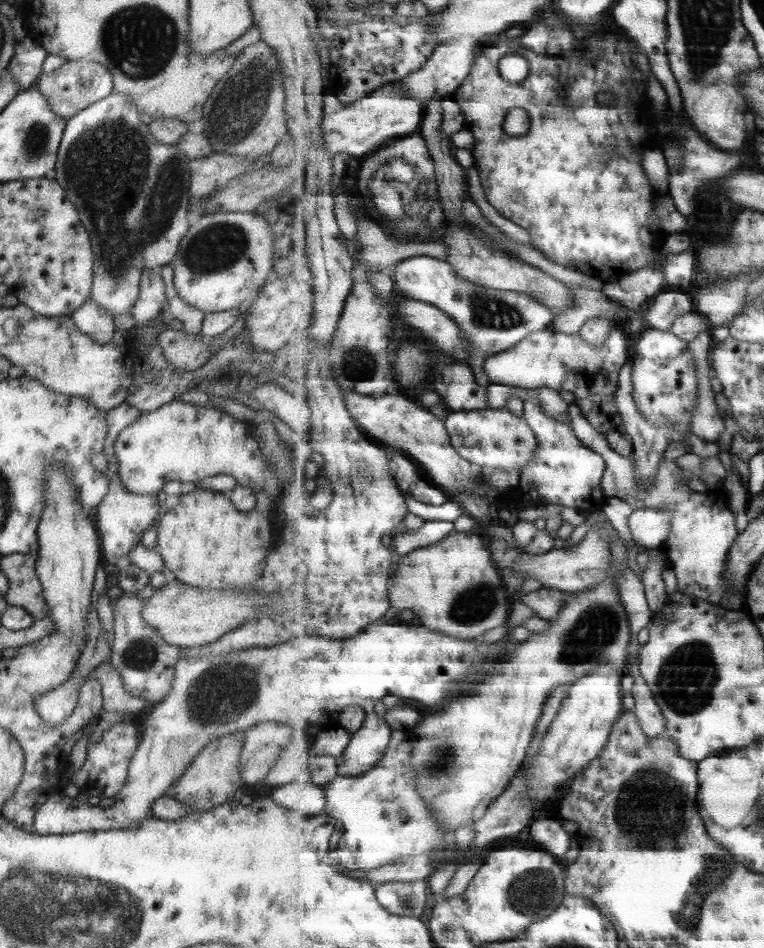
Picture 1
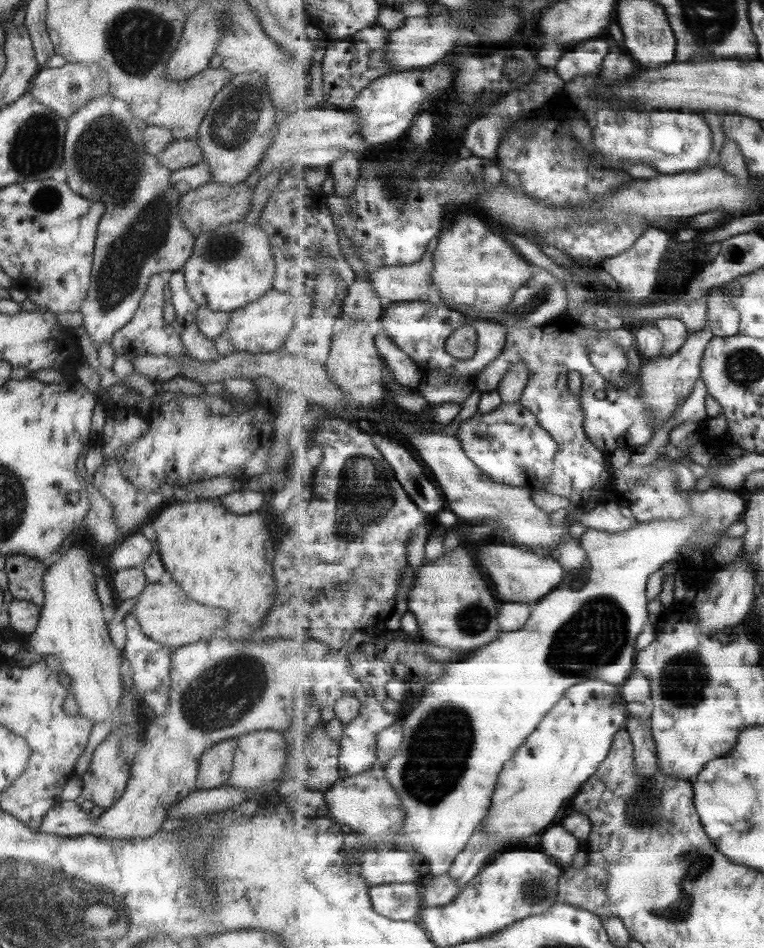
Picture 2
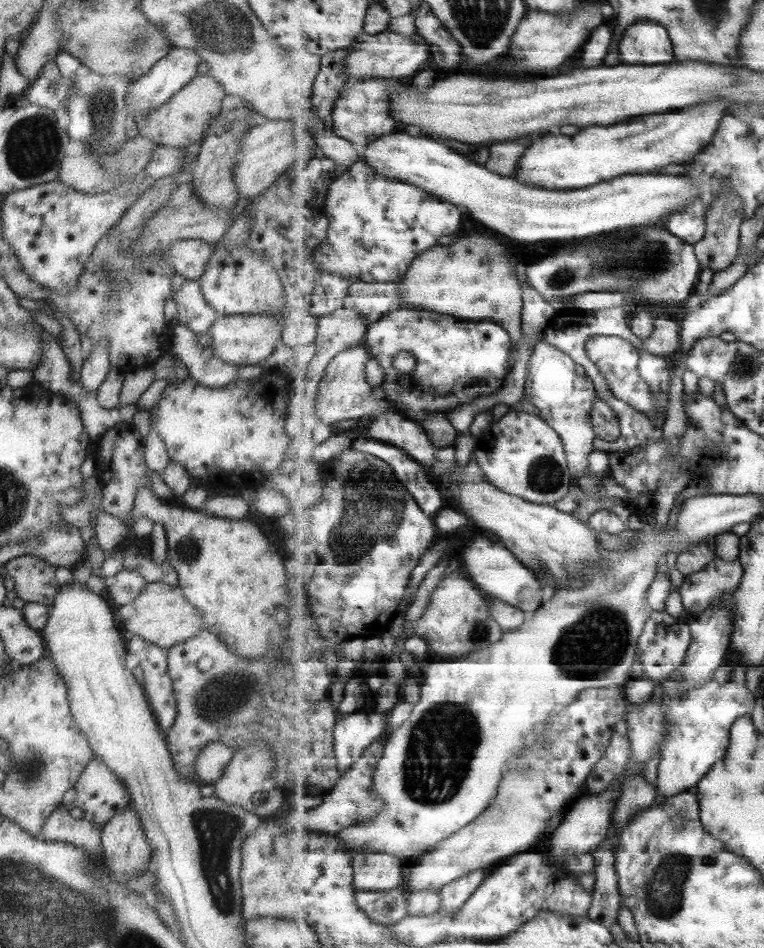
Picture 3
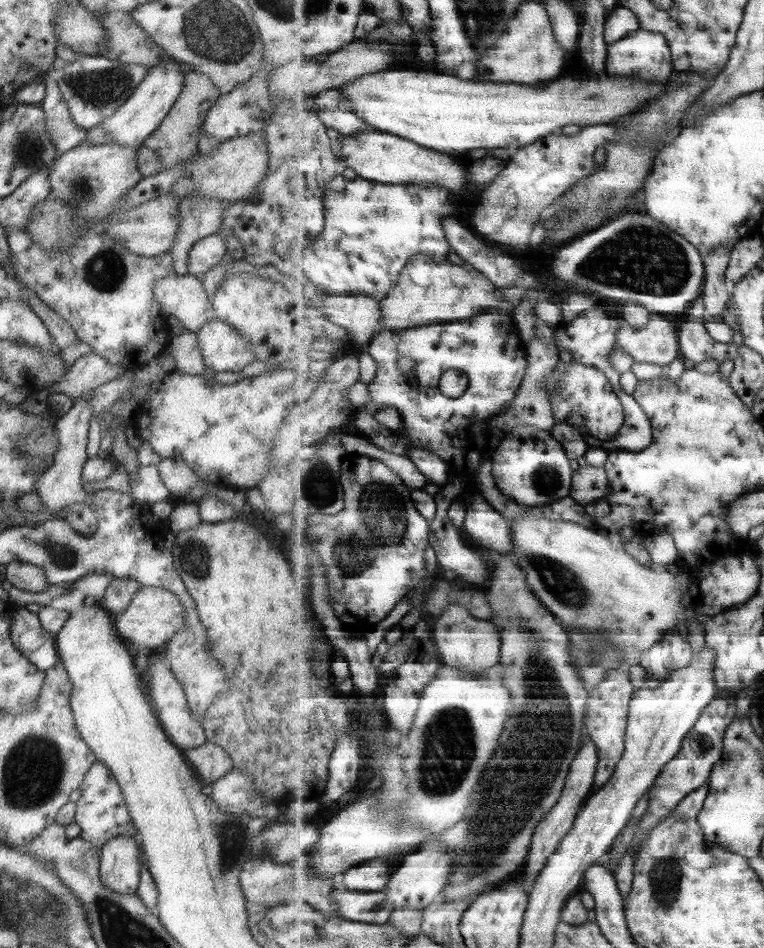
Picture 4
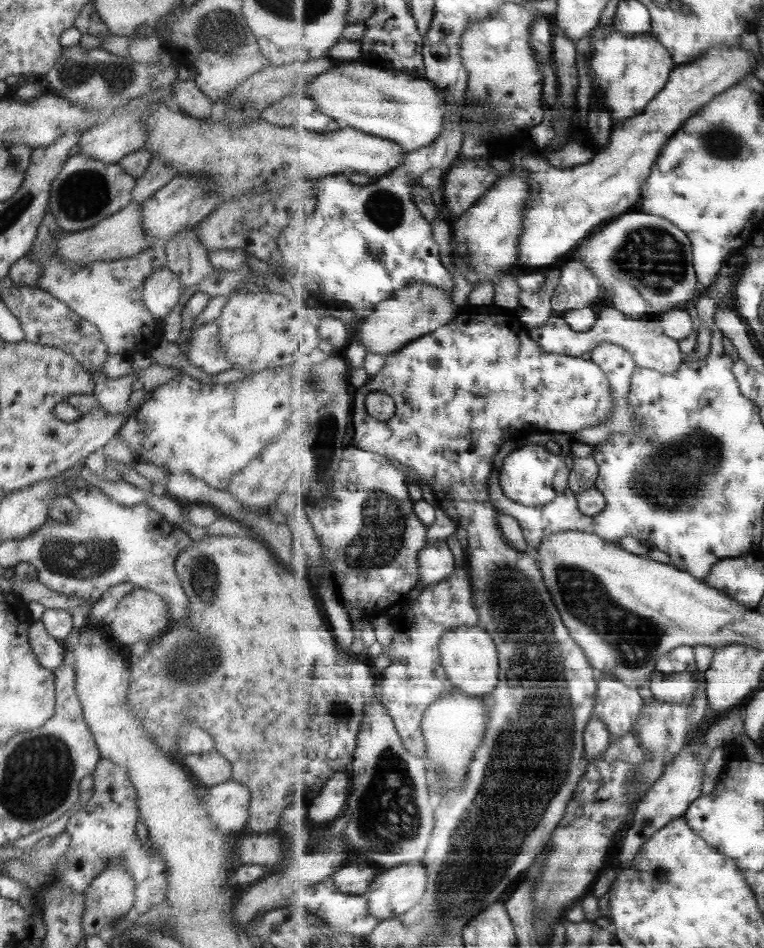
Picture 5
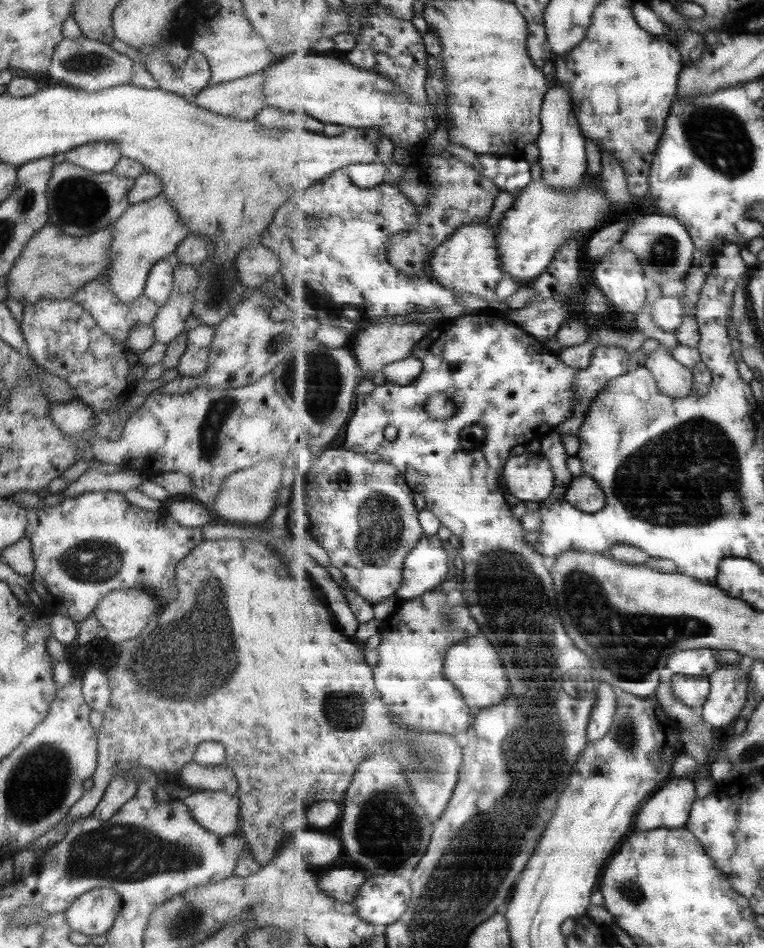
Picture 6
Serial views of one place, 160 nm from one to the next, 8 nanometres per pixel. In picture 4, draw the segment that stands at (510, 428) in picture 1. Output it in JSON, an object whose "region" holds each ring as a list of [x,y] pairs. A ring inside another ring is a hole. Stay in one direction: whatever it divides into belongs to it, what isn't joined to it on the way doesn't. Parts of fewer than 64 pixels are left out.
{"region":[[[531,425],[516,426],[504,432],[491,459],[498,487],[521,505],[553,504],[571,494],[575,471],[571,468],[566,447],[550,431]]]}

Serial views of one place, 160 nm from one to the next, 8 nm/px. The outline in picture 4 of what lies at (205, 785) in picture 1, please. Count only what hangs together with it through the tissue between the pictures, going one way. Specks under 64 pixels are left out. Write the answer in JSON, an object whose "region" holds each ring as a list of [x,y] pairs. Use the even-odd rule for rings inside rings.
{"region":[[[206,742],[183,753],[202,782],[212,783],[233,768],[229,756],[215,744]]]}

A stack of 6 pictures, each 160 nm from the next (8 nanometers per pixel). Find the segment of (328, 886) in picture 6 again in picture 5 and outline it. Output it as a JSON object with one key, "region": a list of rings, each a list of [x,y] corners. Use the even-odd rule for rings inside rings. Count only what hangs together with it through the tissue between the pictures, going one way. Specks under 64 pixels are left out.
{"region":[[[372,864],[366,866],[345,866],[341,872],[334,874],[338,890],[343,894],[366,895],[375,879],[381,873]]]}

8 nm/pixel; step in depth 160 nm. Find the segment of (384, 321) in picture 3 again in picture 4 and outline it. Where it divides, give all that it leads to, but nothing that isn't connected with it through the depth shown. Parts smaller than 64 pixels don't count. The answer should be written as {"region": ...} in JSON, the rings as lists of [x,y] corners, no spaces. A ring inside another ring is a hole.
{"region":[[[497,311],[443,324],[395,330],[381,329],[372,338],[366,351],[377,361],[378,373],[375,380],[368,385],[370,401],[363,408],[357,409],[355,413],[354,424],[359,428],[359,434],[367,436],[373,444],[377,444],[377,447],[401,456],[408,457],[408,452],[413,447],[430,450],[431,453],[448,462],[450,474],[459,474],[469,480],[471,486],[467,482],[461,484],[462,498],[470,493],[478,492],[474,478],[480,462],[488,457],[485,451],[488,431],[491,429],[488,420],[503,414],[509,408],[522,385],[528,367],[528,349],[523,344],[513,316]],[[400,356],[415,360],[416,378],[408,378],[401,374],[399,366],[397,366]],[[451,368],[461,370],[468,378],[467,389],[461,398],[447,398],[439,392],[439,378]],[[385,406],[394,406],[401,414],[404,424],[402,432],[394,432],[375,420],[377,410],[381,410]]]}

